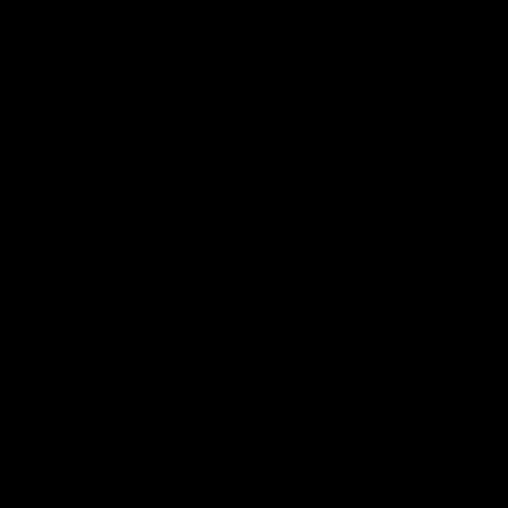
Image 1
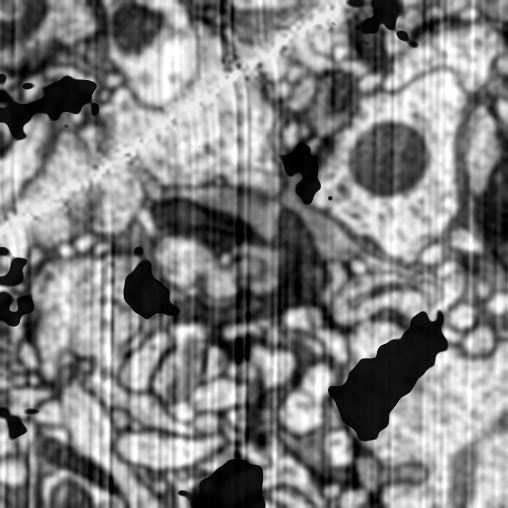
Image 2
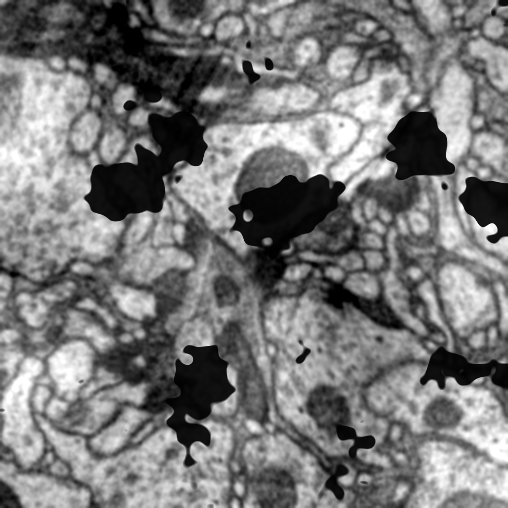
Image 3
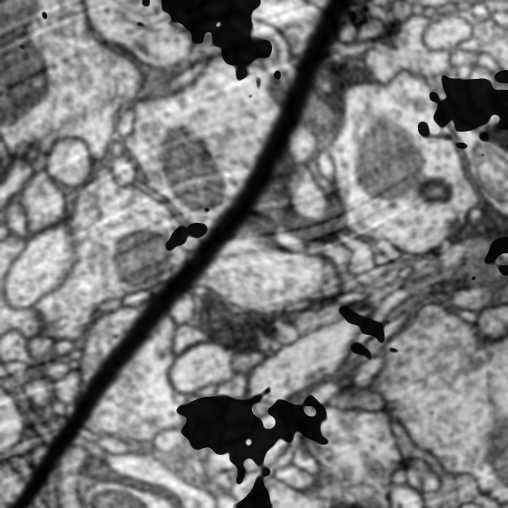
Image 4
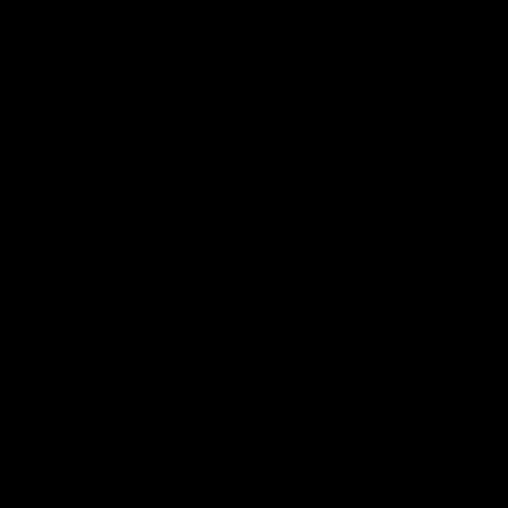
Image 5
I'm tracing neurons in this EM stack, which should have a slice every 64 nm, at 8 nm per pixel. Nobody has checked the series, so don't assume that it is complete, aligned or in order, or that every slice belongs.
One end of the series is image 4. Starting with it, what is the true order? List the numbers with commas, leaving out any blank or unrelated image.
4, 3, 2

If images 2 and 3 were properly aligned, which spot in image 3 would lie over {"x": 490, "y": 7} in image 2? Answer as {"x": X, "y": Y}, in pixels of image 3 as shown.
{"x": 426, "y": 76}

